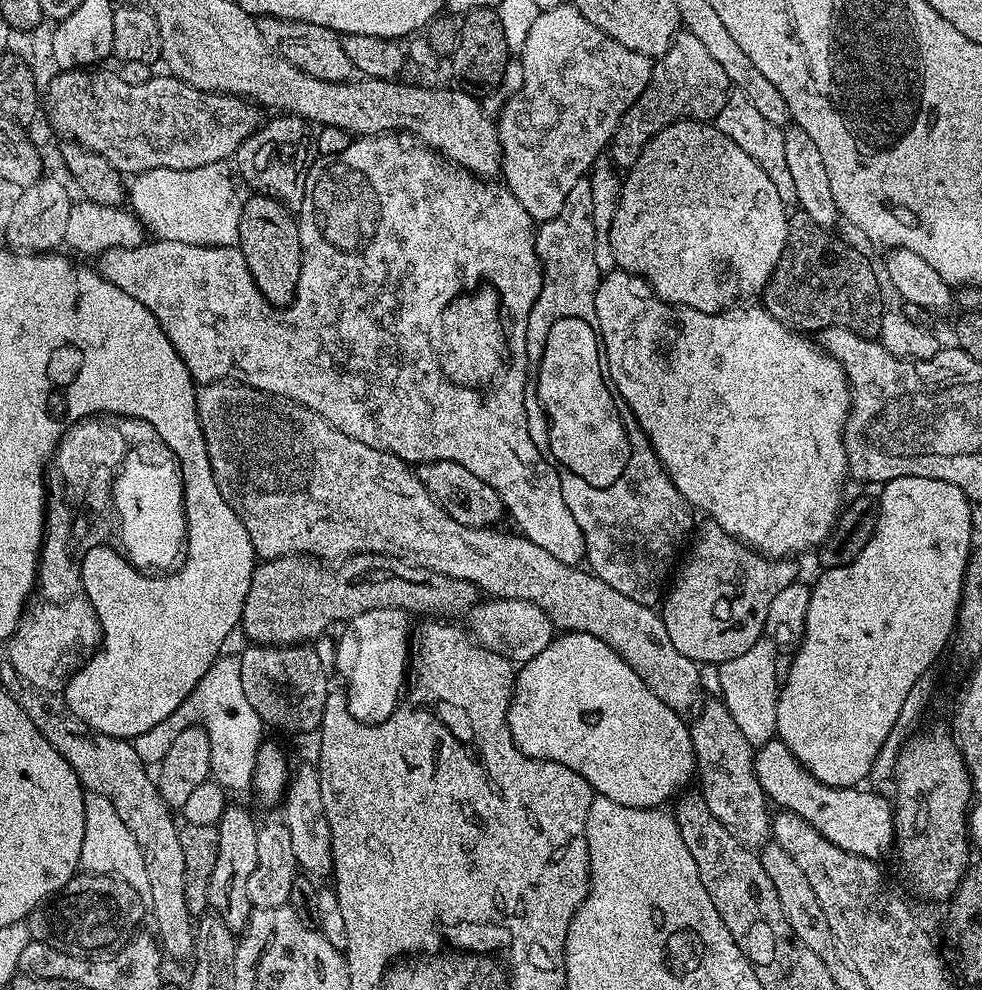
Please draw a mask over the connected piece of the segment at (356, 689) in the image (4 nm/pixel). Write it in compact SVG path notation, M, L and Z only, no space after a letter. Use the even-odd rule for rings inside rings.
M397 608L366 610L366 614L347 621L342 628L344 633L335 641L336 672L348 683L348 709L363 724L381 724L388 717L390 706L401 699L404 667L410 664L408 620L409 613Z

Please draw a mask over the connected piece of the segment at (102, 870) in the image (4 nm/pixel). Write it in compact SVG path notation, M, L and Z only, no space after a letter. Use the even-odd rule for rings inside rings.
M88 792L84 797L86 810L86 834L82 834L82 854L80 855L80 868L85 873L94 876L114 876L124 880L140 899L150 901L150 881L146 874L146 862L142 862L142 850L138 850L138 842L134 842L134 834L118 818L118 810L110 806L102 794Z

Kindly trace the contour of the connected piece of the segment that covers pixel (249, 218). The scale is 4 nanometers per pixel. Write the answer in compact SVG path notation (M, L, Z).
M252 194L241 203L238 234L240 259L246 262L259 292L276 307L287 307L296 296L302 270L302 246L297 217L274 198Z

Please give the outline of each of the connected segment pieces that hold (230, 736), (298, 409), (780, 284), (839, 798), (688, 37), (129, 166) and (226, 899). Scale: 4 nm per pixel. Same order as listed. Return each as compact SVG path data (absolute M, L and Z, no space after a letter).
M221 655L203 675L198 686L192 691L182 706L170 717L147 732L135 737L133 744L138 758L149 766L158 766L166 756L174 738L183 729L199 726L210 740L211 777L227 791L240 792L251 789L254 766L257 765L257 752L264 743L262 732L266 730L257 711L250 706L246 692L242 688L241 662L237 655Z
M239 382L200 384L196 389L194 399L198 410L198 420L204 431L203 438L206 442L212 473L218 482L218 490L222 494L222 498L226 498L228 505L236 509L238 518L242 522L242 526L246 526L246 534L250 534L250 542L261 561L299 554L336 562L341 558L355 556L357 552L369 552L370 554L393 556L399 560L422 566L426 570L434 570L438 574L465 580L479 588L481 593L497 600L525 600L536 606L538 610L542 610L542 614L546 618L550 618L553 629L564 632L585 632L594 634L594 638L602 638L602 642L606 642L606 646L614 649L636 671L638 678L642 678L642 682L646 682L648 689L654 694L658 694L658 698L662 698L662 702L666 702L666 706L670 706L670 710L688 714L688 711L691 713L697 707L696 699L700 696L701 669L690 658L686 658L686 654L678 654L674 642L670 642L670 634L666 634L664 617L655 607L642 602L634 602L634 598L626 598L626 594L618 594L618 590L614 590L614 586L606 586L606 582L602 582L602 578L593 576L591 571L585 570L583 567L558 562L558 558L554 558L554 554L546 554L546 550L542 550L542 546L534 546L534 542L530 542L525 536L513 534L512 537L508 537L496 532L500 530L471 528L458 523L454 518L450 518L450 514L446 514L446 510L442 510L442 506L438 506L438 502L426 490L426 486L422 486L422 482L408 461L399 460L397 456L389 452L374 450L374 446L365 446L363 442L351 440L346 434L342 434L342 430L330 426L330 422L326 422L326 418L322 418L314 410L295 404L292 400L284 400L281 396L260 392L257 388L251 388L248 384Z
M803 214L797 216L797 220L795 217L789 223L782 258L763 290L762 307L774 318L778 318L778 322L801 334L818 334L823 328L845 328L859 336L879 337L886 305L880 297L880 280L871 262L846 241L831 236L829 229L816 225L810 217Z
M779 738L759 745L755 749L756 777L764 795L777 809L798 814L822 838L850 854L879 861L883 852L894 848L894 808L884 796L876 792L863 792L863 787L834 788L818 782L794 758L794 754Z
M683 30L677 32L666 54L662 54L653 63L646 90L642 90L634 106L626 110L612 135L610 159L631 168L648 141L666 126L670 126L675 120L715 121L722 106L726 106L729 95L730 85L726 70L722 70L722 66L714 62L714 57L707 52L706 46L702 46L702 42L698 42L698 38L694 38L694 34Z
M87 67L74 68L71 70L57 71L57 76L48 84L46 88L46 112L52 115L52 124L61 132L62 135L68 136L69 141L75 142L90 149L94 154L102 154L106 162L110 162L122 174L135 174L145 172L146 170L158 170L159 168L169 168L170 170L194 170L198 166L210 166L211 164L223 164L231 161L235 157L236 151L261 127L260 120L261 109L257 105L239 97L230 96L222 92L203 92L186 82L182 82L176 76L171 74L153 75L150 82L142 82L142 86L130 86L130 82L122 82L122 78L115 71L112 72L94 72L98 70L89 70Z
M229 806L216 829L220 835L218 862L214 866L214 874L210 874L208 903L211 911L226 922L231 932L240 934L252 916L253 907L248 891L250 874L254 874L254 866L258 866L258 823L246 809Z

